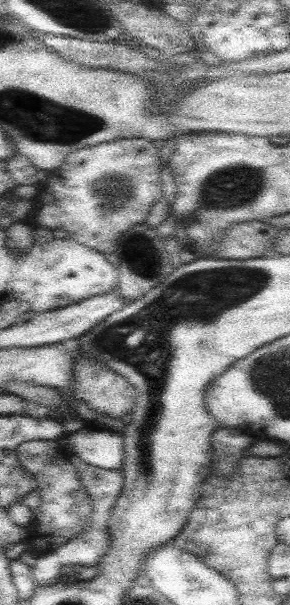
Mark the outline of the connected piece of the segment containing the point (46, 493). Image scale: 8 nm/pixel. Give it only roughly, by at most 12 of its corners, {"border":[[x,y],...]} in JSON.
{"border":[[56,440],[26,441],[18,460],[41,506],[27,550],[52,552],[93,523],[80,473]]}

